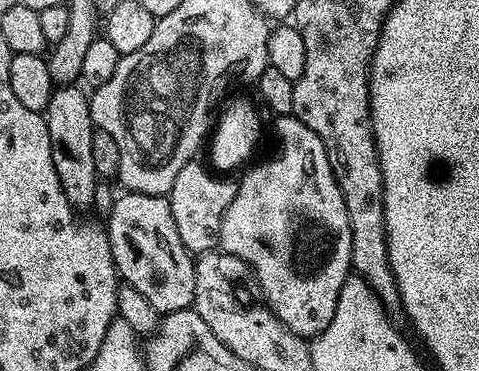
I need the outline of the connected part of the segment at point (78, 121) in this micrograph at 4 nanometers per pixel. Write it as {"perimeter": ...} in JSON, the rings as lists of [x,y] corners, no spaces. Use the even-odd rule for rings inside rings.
{"perimeter":[[[78,86],[55,87],[44,115],[52,146],[52,166],[56,166],[56,178],[60,178],[68,202],[78,210],[92,207],[100,178],[92,159],[92,138],[96,129],[90,113],[90,96]]]}

